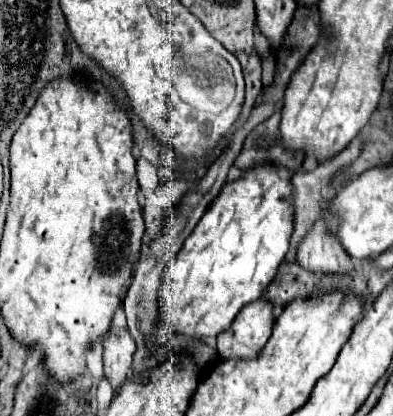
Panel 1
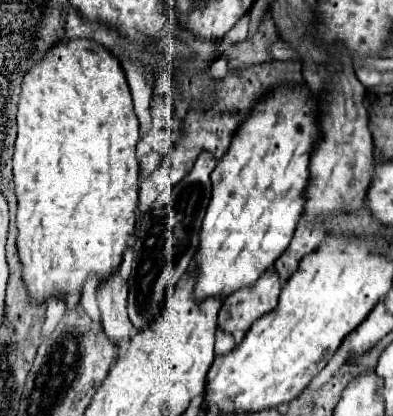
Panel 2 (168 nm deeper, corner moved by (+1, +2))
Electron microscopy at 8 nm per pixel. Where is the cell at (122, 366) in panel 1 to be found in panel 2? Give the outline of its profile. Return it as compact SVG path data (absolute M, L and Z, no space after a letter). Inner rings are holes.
M114 273L114 279L106 281L98 289L98 305L102 313L104 333L116 347L124 347L130 341L130 321L126 317L126 295L128 289L120 279L120 273Z

